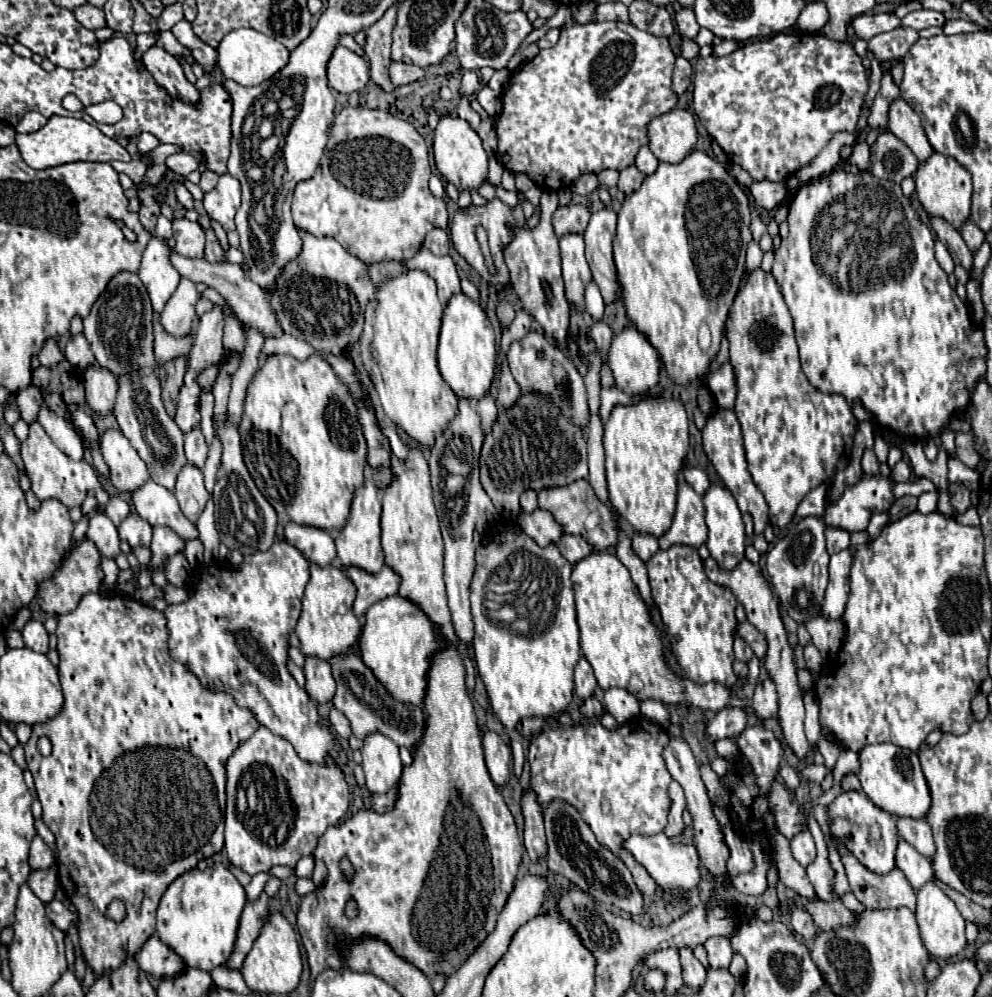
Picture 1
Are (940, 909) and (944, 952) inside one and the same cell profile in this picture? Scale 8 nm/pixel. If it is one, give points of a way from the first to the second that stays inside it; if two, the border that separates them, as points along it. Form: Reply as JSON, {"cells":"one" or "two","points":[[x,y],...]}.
{"cells":"one","points":[[941,931]]}

